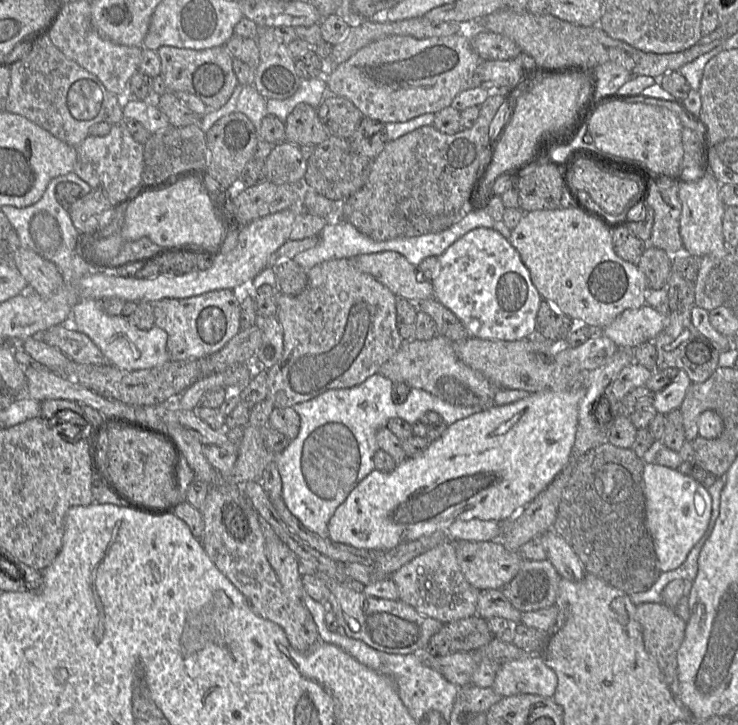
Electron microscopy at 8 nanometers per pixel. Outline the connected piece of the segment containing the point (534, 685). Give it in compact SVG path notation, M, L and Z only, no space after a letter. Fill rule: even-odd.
M539 656L512 660L500 665L491 688L502 697L535 694L552 698L557 675Z

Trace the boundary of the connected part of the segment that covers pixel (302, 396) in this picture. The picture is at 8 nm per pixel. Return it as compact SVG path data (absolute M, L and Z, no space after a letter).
M346 258L331 259L331 260L327 260L327 261L318 263L315 266L313 266L312 268L310 268L307 271L307 284L302 292L300 292L297 295L293 295L293 296L280 293L280 295L278 297L278 307L277 307L277 312L276 312L275 316L278 319L280 326L282 328L282 331L283 331L283 353L282 353L280 360L275 365L273 365L270 369L267 370L268 393L267 393L267 397L265 399L270 400L272 402L272 404L274 405L274 407L292 407L297 403L308 401L330 389L351 388L351 387L357 386L357 385L361 384L362 382L364 382L368 377L377 373L379 368L381 367L381 365L383 365L388 359L390 359L399 350L400 346L403 343L403 340L398 332L398 328L396 325L395 299L396 298L395 298L394 294L387 287L385 287L383 284L378 282L371 275L358 270L353 265L352 259L346 259Z

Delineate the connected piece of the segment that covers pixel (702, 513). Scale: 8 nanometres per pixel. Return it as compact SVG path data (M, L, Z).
M656 463L643 467L645 493L645 525L653 540L657 566L668 572L681 566L690 550L702 538L709 525L712 498L699 481Z

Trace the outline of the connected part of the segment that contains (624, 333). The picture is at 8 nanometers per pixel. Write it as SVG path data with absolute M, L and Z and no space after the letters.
M647 304L635 309L626 309L601 333L610 338L619 348L635 348L653 341L665 327L665 314Z

